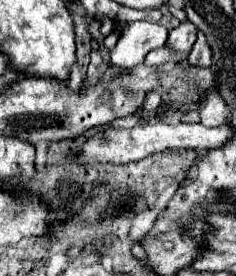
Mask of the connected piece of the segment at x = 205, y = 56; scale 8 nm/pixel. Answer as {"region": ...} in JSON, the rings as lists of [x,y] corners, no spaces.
{"region":[[[197,32],[197,40],[195,40],[193,50],[191,50],[189,56],[187,56],[187,62],[189,62],[191,66],[201,66],[201,68],[211,66],[211,50],[209,50],[207,40],[203,38],[201,32]]]}

